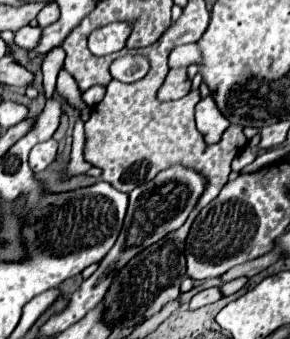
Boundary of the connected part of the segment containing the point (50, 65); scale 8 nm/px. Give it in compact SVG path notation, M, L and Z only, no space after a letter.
M56 46L54 50L50 50L50 54L44 56L42 60L42 74L44 74L44 94L46 98L54 96L56 87L56 76L58 70L64 66L64 50L60 46Z

